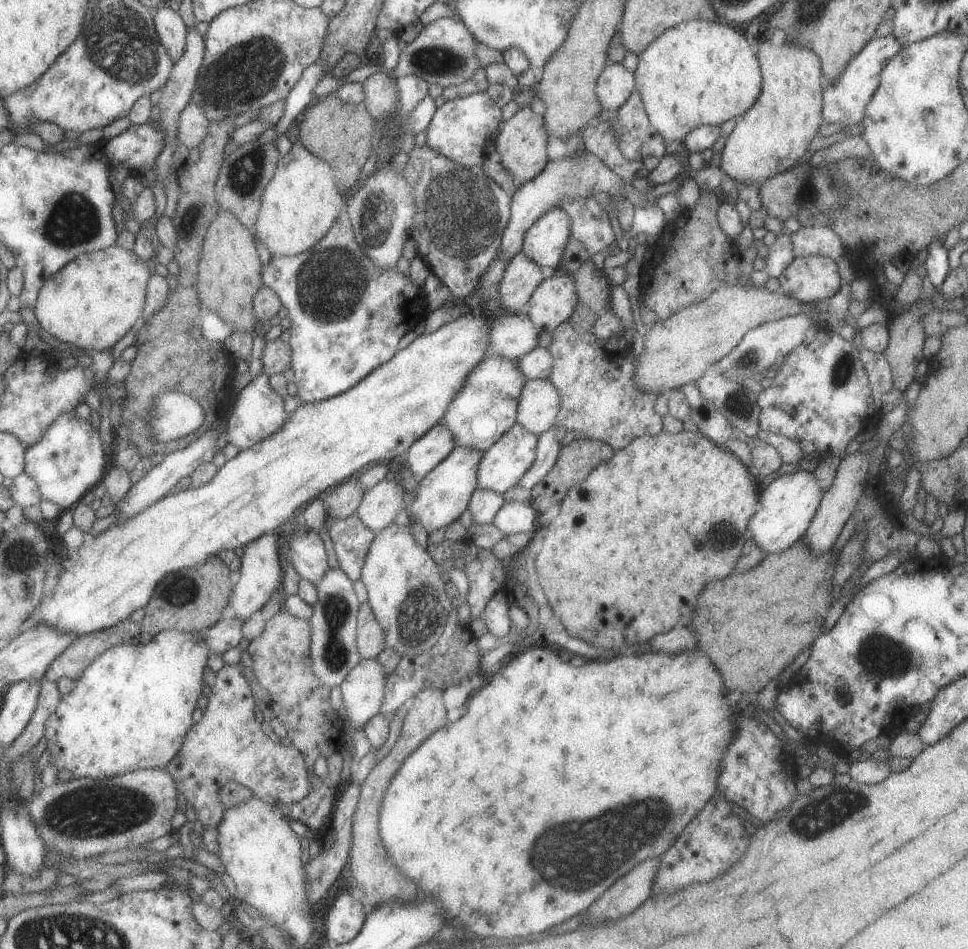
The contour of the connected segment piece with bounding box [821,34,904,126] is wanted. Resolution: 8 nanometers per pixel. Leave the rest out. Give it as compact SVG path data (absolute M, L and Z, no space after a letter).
M893 34L885 37L874 37L861 48L853 58L843 66L843 70L837 74L837 82L825 83L821 88L822 108L821 120L826 124L841 124L843 126L856 125L861 122L865 106L873 90L879 83L879 72L904 45L897 42Z

